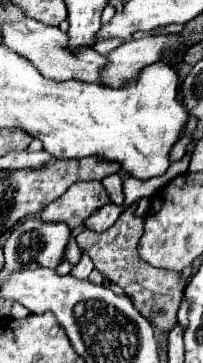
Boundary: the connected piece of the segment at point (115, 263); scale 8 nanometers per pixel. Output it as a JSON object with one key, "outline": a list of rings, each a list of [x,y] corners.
{"outline":[[[127,208],[119,220],[115,222],[115,226],[111,226],[109,230],[97,234],[91,230],[83,230],[77,236],[77,244],[79,248],[83,248],[91,260],[95,262],[95,268],[113,284],[119,284],[125,294],[129,294],[133,298],[135,308],[153,324],[157,326],[161,332],[171,332],[177,326],[177,310],[181,306],[183,300],[183,292],[187,286],[187,280],[181,278],[181,272],[175,270],[161,270],[161,268],[153,268],[147,262],[141,262],[137,258],[137,242],[143,236],[143,218],[133,216],[133,210]]]}

